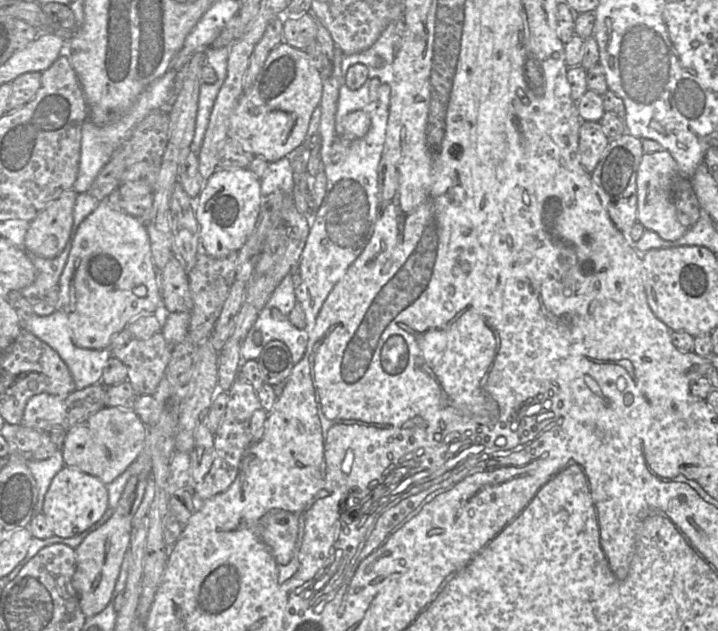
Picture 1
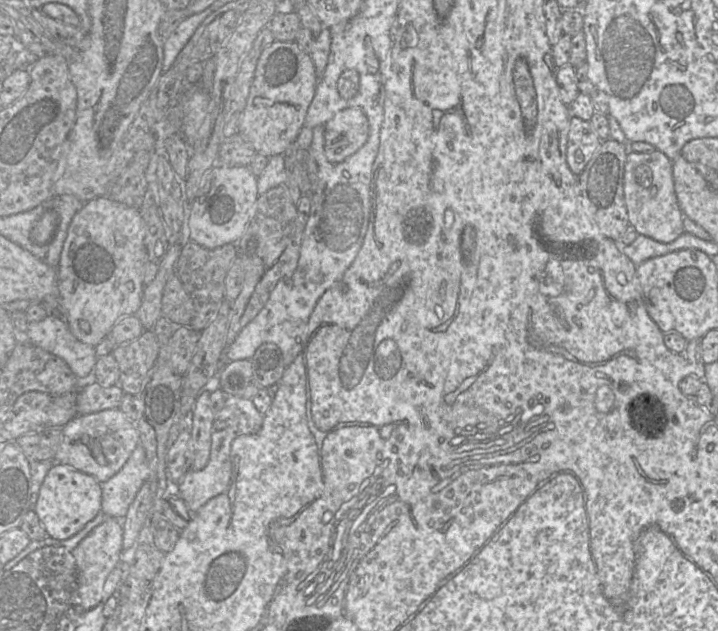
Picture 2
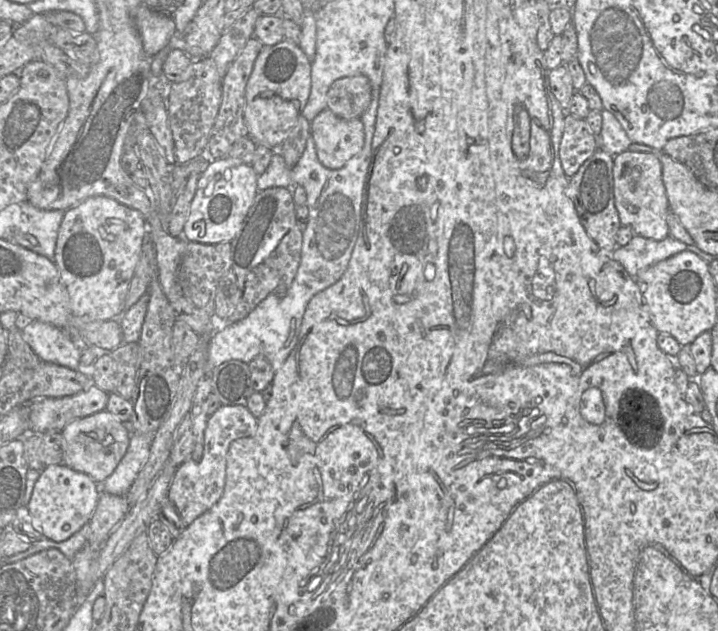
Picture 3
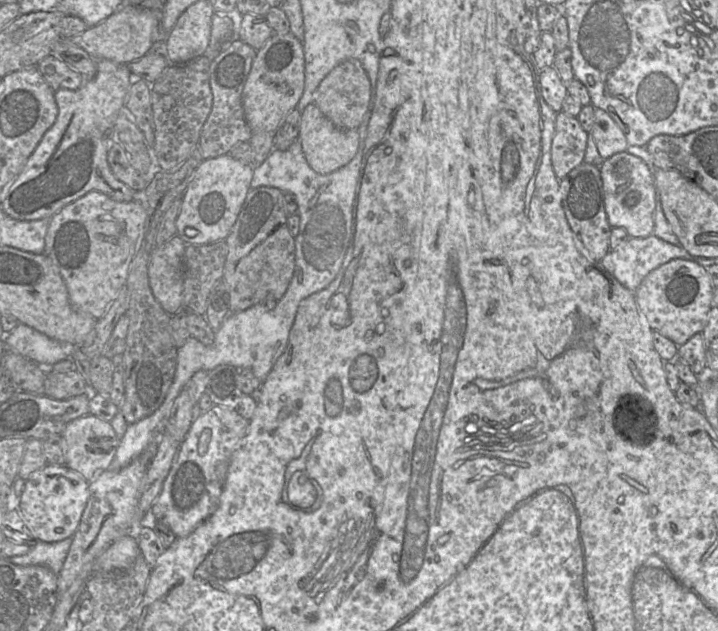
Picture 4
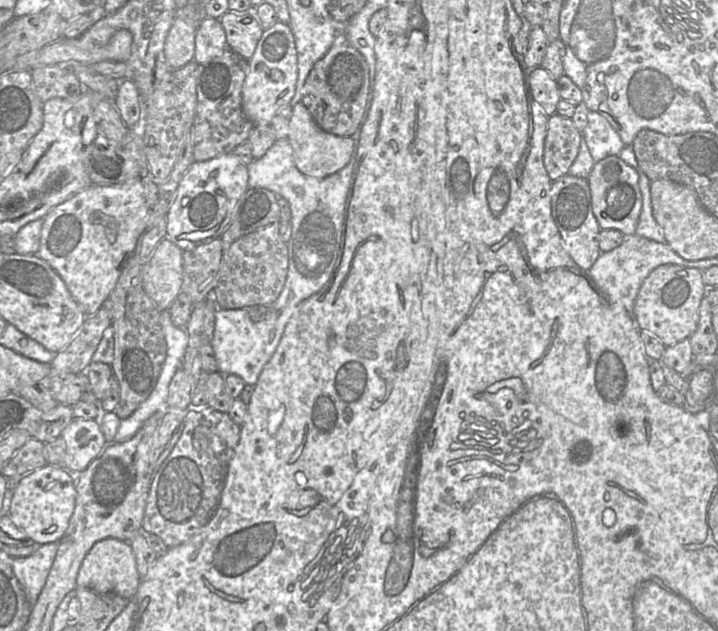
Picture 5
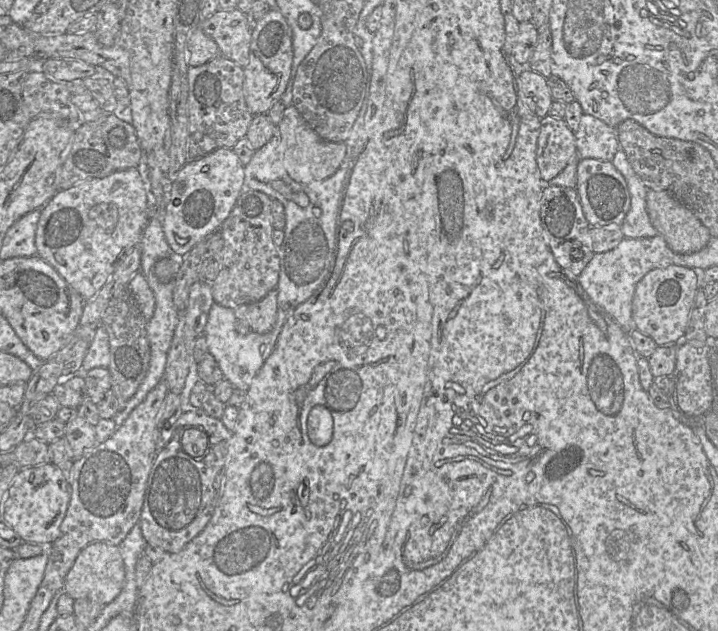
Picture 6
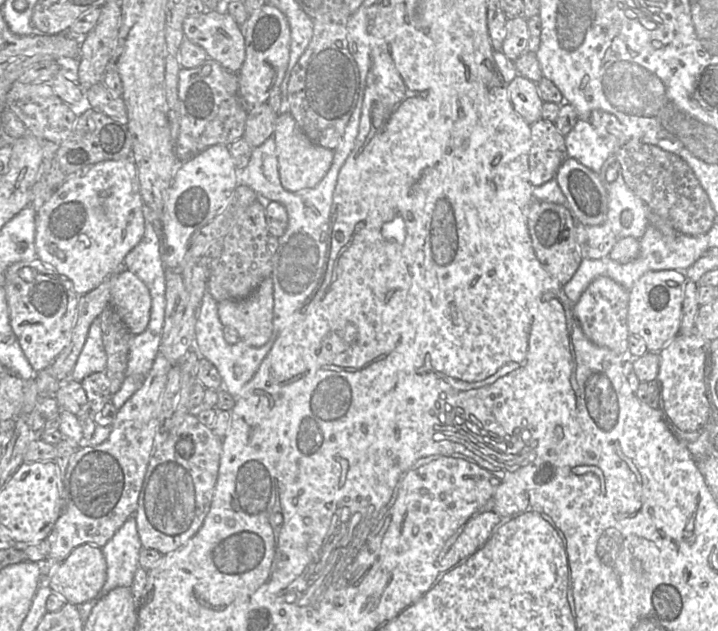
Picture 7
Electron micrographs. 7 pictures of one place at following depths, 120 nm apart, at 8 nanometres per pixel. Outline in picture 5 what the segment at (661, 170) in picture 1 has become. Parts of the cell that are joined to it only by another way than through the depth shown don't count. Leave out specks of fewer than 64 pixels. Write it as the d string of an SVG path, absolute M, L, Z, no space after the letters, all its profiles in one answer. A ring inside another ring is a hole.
M612 155L594 164L587 181L590 188L592 211L600 229L616 229L624 236L635 235L642 208L638 172L626 164L619 155Z

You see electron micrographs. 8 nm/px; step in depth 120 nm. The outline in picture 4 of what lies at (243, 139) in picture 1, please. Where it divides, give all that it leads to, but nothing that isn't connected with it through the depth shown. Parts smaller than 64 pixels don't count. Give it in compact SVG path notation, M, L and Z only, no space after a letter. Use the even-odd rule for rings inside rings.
M274 33L256 52L252 67L242 92L245 118L253 132L274 133L290 111L296 108L304 90L305 60L302 41L292 33Z

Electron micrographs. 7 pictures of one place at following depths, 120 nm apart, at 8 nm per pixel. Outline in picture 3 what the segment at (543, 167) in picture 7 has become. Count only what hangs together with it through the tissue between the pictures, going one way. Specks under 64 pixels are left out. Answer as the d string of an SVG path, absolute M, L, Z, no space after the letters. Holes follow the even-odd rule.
M566 113L559 146L559 158L565 175L571 178L597 149L598 137L590 131L585 119Z

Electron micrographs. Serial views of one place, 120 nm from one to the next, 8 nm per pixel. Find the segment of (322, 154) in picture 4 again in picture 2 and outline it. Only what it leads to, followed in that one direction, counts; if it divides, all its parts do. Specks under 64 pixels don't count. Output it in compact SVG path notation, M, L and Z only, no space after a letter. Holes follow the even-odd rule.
M361 108L339 111L325 125L324 151L331 163L340 163L357 152L369 137L369 122Z

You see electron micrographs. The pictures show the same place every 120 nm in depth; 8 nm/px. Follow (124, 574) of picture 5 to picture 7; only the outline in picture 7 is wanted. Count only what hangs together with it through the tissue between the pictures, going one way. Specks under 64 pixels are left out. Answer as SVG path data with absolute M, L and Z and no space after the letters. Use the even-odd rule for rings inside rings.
M83 544L73 549L43 581L66 603L81 605L97 597L106 577L107 564L102 549Z

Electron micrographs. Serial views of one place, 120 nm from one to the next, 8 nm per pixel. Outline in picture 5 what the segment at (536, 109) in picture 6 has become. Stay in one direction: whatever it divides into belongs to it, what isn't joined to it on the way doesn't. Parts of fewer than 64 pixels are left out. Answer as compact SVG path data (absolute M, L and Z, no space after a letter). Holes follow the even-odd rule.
M542 67L529 69L528 86L532 98L542 107L547 116L557 114L557 104L561 99L557 81L546 69Z

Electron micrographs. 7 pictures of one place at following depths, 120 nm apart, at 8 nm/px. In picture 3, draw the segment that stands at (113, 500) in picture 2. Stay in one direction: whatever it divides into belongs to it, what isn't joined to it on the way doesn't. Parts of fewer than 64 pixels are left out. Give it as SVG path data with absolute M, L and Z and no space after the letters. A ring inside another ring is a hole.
M131 433L126 454L114 472L102 483L102 491L113 495L126 496L149 458L153 436L145 433Z

